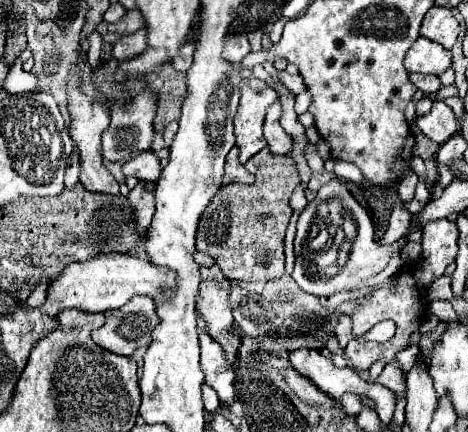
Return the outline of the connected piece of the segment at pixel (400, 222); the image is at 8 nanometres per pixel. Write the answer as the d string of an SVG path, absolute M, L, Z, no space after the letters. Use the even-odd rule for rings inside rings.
M405 202L395 204L395 208L391 212L391 218L389 218L389 224L387 224L387 230L385 230L383 238L379 240L379 244L393 244L393 242L397 242L401 236L405 236L409 224L411 224L411 214L405 208Z

